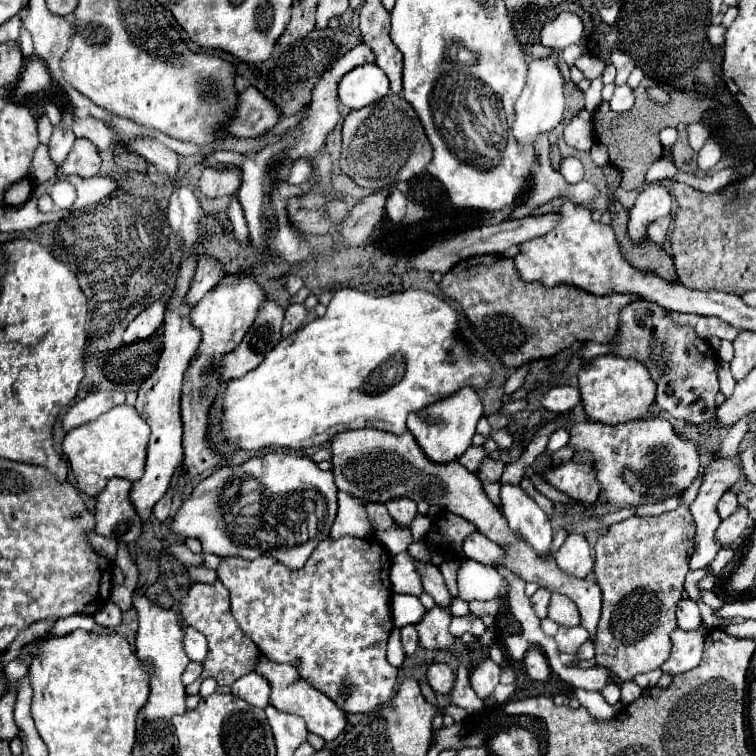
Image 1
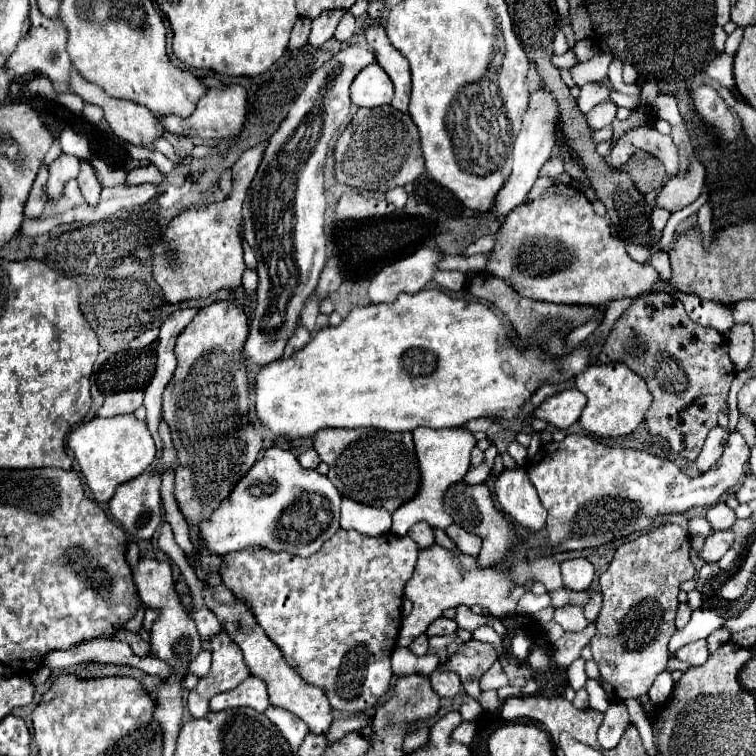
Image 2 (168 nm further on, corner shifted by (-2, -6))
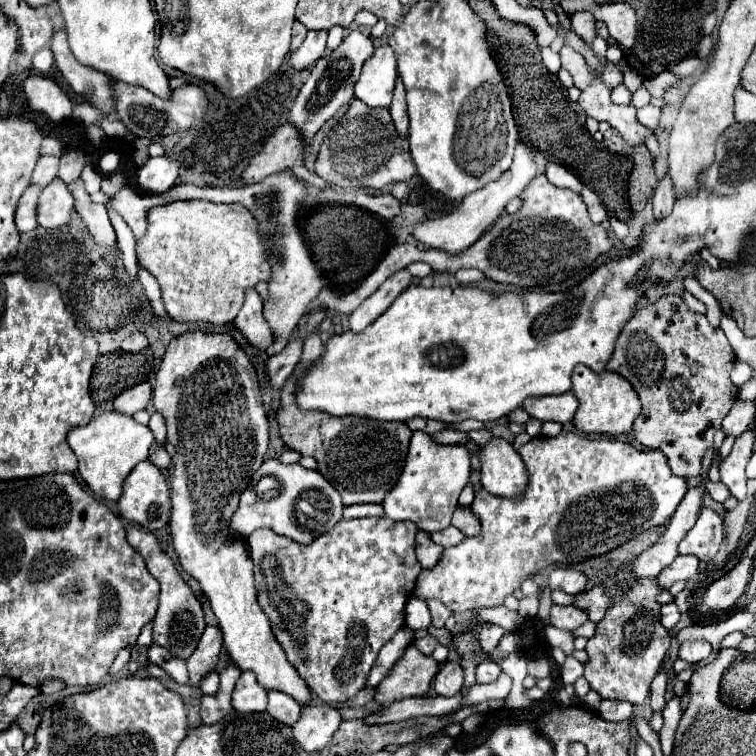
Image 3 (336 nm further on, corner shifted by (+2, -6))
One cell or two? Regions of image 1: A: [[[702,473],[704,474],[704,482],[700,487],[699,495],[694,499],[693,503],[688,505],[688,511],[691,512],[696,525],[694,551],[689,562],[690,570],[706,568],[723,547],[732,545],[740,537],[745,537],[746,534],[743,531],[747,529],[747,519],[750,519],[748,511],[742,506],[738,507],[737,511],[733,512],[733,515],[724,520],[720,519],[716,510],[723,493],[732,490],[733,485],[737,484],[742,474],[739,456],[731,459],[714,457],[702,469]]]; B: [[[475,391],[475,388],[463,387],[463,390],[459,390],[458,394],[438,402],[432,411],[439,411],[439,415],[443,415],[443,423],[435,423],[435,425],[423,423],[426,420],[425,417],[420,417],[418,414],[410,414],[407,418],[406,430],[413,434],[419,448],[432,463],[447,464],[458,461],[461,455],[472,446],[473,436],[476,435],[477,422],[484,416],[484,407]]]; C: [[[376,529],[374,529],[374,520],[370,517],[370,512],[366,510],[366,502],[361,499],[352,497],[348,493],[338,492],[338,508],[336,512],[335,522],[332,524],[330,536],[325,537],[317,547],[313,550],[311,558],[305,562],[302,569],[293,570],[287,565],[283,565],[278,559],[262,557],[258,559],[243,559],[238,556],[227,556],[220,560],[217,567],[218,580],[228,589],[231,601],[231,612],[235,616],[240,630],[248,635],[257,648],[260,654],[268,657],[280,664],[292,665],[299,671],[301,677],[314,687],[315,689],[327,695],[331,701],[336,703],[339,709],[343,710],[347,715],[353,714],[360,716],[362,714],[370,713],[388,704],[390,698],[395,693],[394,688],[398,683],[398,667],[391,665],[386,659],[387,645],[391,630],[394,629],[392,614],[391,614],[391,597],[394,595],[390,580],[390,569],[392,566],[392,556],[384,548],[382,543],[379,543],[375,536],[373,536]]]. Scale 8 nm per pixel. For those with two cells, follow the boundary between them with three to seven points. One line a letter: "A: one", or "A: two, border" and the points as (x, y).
A: two, border (722, 520), (714, 531), (715, 543), (721, 548)
B: one
C: two, border (372, 535), (367, 537), (343, 535), (338, 538), (329, 536)

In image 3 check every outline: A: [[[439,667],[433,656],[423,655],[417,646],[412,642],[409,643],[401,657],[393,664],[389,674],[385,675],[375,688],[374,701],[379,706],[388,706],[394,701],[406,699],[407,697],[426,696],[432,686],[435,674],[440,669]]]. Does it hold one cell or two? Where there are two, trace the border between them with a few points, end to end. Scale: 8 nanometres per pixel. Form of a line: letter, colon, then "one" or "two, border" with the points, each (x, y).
A: one

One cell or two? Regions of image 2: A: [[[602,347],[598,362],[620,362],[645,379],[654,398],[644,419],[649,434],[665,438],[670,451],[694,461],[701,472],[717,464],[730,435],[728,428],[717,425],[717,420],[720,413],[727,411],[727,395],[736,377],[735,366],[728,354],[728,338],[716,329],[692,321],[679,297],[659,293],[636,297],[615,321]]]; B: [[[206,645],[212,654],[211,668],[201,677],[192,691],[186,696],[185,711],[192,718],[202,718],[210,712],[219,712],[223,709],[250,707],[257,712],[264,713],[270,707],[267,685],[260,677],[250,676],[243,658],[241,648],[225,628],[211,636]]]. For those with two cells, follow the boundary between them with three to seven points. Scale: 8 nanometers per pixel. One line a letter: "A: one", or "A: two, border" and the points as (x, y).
A: two, border (716, 424), (706, 434), (695, 461)
B: two, border (249, 676), (231, 690), (217, 693), (207, 703), (210, 711)

